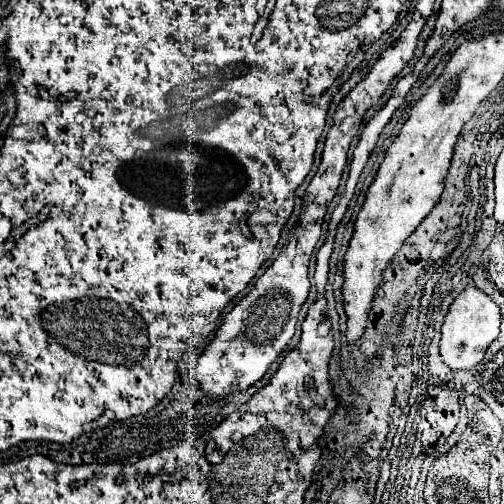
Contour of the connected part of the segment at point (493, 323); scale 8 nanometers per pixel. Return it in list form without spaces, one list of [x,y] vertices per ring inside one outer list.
[[[466,286],[460,296],[450,304],[450,310],[442,324],[440,338],[440,356],[450,370],[470,370],[482,362],[490,342],[498,338],[500,332],[500,308],[490,300],[488,294],[476,286]]]

